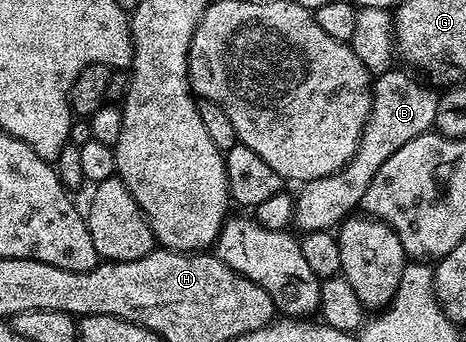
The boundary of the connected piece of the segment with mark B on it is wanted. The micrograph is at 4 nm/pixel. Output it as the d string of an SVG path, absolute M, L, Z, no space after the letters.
M392 66L371 81L370 114L360 135L358 150L350 158L350 162L334 174L307 181L301 187L304 189L295 193L296 205L292 222L297 229L300 227L301 233L335 229L363 205L366 190L370 190L370 182L378 174L378 166L382 166L382 162L386 162L386 158L390 158L394 150L406 146L410 138L418 138L423 132L433 131L440 101L437 89L419 75L400 68Z

